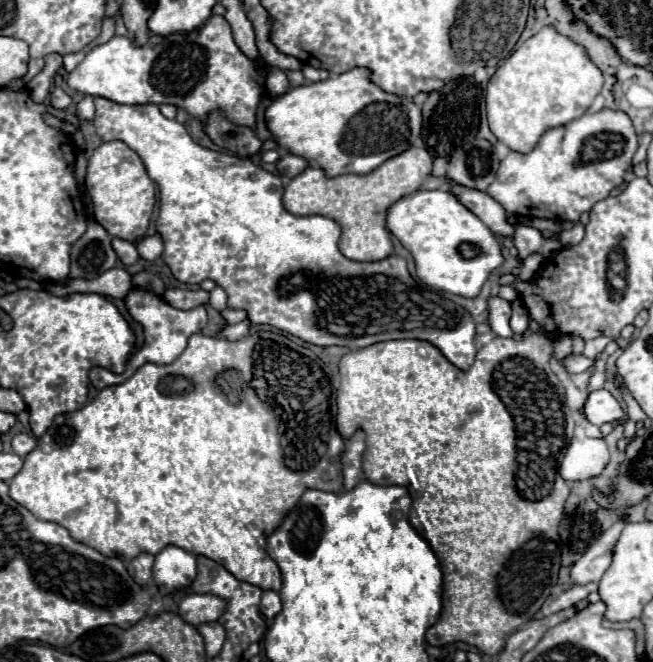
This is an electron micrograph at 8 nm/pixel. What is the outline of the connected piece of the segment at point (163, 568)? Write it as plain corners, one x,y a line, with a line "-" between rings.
168,545
156,555
154,583
160,585
160,593
170,595
186,589
196,579
196,557
176,545

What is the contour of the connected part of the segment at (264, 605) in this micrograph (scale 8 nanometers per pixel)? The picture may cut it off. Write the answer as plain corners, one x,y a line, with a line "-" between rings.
264,591
262,593
262,603
260,603
260,611
266,617
266,621
272,621
276,617
276,613
280,613
282,609
282,601
280,595
276,591

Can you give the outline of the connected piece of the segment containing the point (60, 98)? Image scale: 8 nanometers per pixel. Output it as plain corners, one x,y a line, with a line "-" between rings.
56,87
54,93
50,95
50,103
52,103
54,109
66,109
66,107
70,107
72,99
70,99
70,97
60,89
60,87

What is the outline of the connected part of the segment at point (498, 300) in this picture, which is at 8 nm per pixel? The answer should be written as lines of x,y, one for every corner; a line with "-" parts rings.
498,295
488,299
488,325
498,337
512,337
512,329
508,325
510,319
510,303

